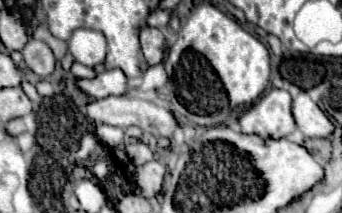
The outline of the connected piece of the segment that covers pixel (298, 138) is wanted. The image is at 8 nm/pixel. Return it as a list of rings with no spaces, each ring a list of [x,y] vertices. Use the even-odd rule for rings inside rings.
[[[270,88],[248,112],[240,116],[240,128],[244,134],[256,134],[260,138],[286,138],[302,144],[306,136],[297,130],[292,116],[290,92]]]

